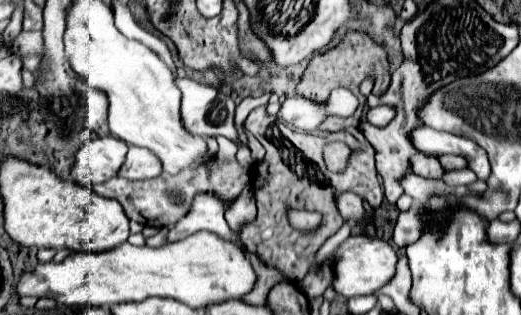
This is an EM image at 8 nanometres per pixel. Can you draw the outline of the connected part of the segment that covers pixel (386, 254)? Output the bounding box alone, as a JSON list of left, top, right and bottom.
[333,236,399,298]

